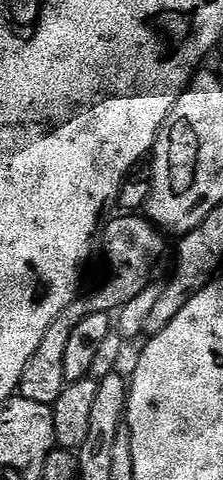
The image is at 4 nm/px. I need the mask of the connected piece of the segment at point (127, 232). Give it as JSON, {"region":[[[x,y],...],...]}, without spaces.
{"region":[[[119,218],[116,221],[116,224],[114,221],[107,229],[101,267],[95,279],[85,290],[85,294],[81,294],[81,298],[77,298],[77,302],[73,302],[73,306],[69,306],[69,310],[61,314],[57,322],[53,322],[49,334],[45,334],[45,342],[41,342],[37,354],[33,354],[21,378],[18,395],[33,406],[51,410],[61,396],[65,387],[65,350],[69,347],[73,334],[77,334],[77,330],[81,330],[81,326],[85,326],[89,318],[111,314],[125,306],[125,302],[146,289],[147,283],[159,272],[164,233],[154,223],[143,218]]]}

